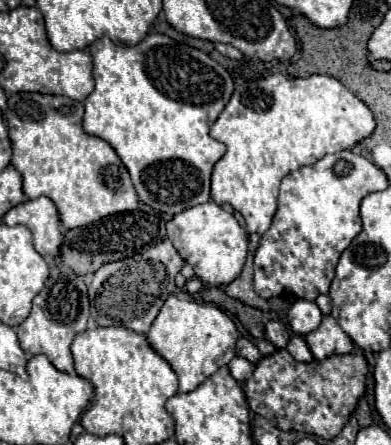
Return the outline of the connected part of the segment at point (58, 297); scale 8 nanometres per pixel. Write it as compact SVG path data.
M53 262L49 280L45 282L45 288L35 296L29 318L17 326L19 344L29 354L43 352L57 370L75 374L71 342L79 332L83 332L87 328L87 320L89 320L89 296L87 296L85 280L79 278L73 270Z

